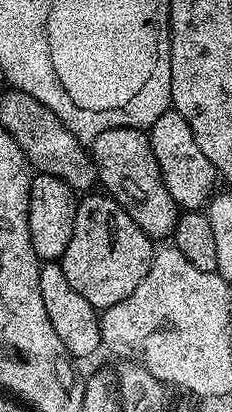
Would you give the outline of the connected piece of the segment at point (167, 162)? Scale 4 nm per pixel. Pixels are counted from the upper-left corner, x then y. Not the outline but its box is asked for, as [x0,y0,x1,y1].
[149,109,216,211]

